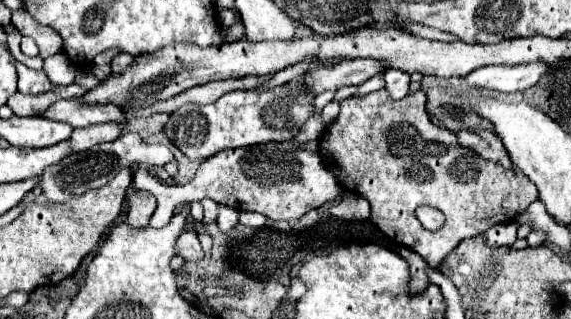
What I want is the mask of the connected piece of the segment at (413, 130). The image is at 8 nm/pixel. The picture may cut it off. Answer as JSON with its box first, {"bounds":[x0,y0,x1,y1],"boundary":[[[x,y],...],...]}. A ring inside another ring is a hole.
{"bounds":[319,89,537,271],"boundary":[[[383,89],[361,99],[341,101],[341,111],[337,119],[331,121],[323,131],[319,147],[323,163],[329,171],[333,171],[341,187],[369,201],[371,221],[395,243],[417,251],[435,271],[441,271],[445,257],[463,239],[475,237],[497,223],[513,221],[519,211],[527,209],[527,205],[537,199],[537,187],[523,175],[521,169],[505,169],[495,161],[487,161],[475,155],[471,149],[459,147],[455,133],[433,125],[425,111],[425,95],[421,91],[399,101],[391,101],[387,97],[387,91]],[[421,205],[435,207],[445,215],[445,223],[441,229],[429,231],[419,223],[419,219],[415,217],[415,209]]]}

